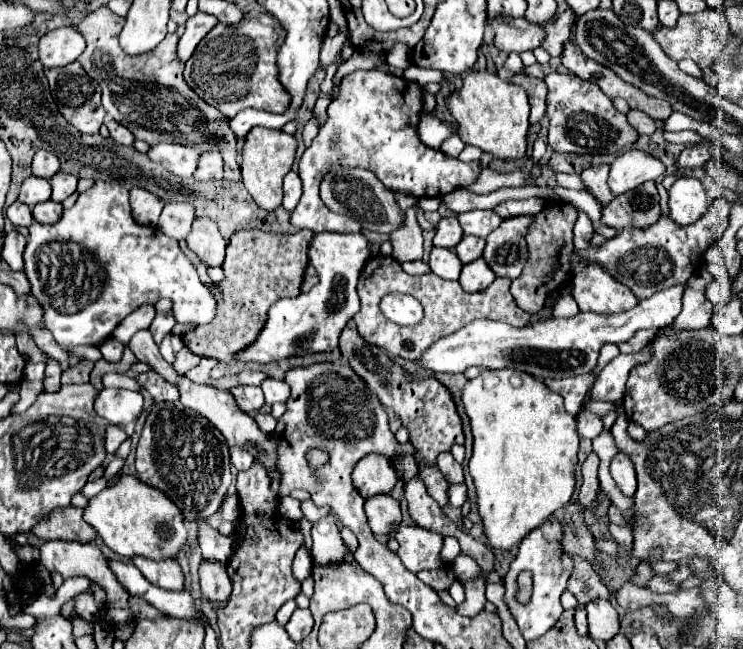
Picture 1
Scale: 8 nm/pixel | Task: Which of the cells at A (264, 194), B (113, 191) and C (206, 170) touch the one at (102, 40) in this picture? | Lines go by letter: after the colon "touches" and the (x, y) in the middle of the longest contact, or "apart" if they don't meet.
A: touches (239, 167)
B: apart
C: touches (221, 157)

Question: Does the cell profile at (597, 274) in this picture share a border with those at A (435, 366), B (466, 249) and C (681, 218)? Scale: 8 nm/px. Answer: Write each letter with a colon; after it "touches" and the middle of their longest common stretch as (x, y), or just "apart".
A: touches (611, 312)
B: apart
C: apart

